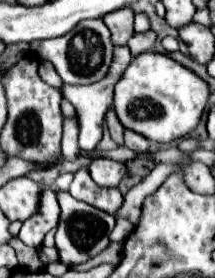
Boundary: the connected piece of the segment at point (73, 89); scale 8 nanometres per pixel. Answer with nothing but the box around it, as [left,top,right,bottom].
[63,48,129,152]

